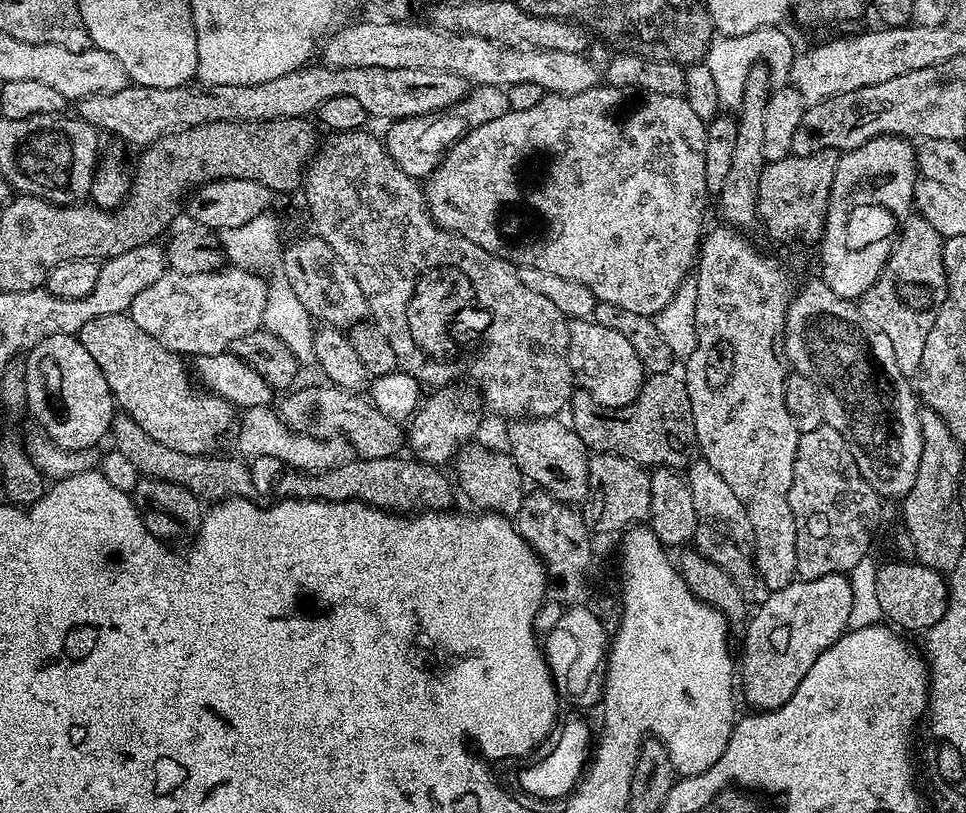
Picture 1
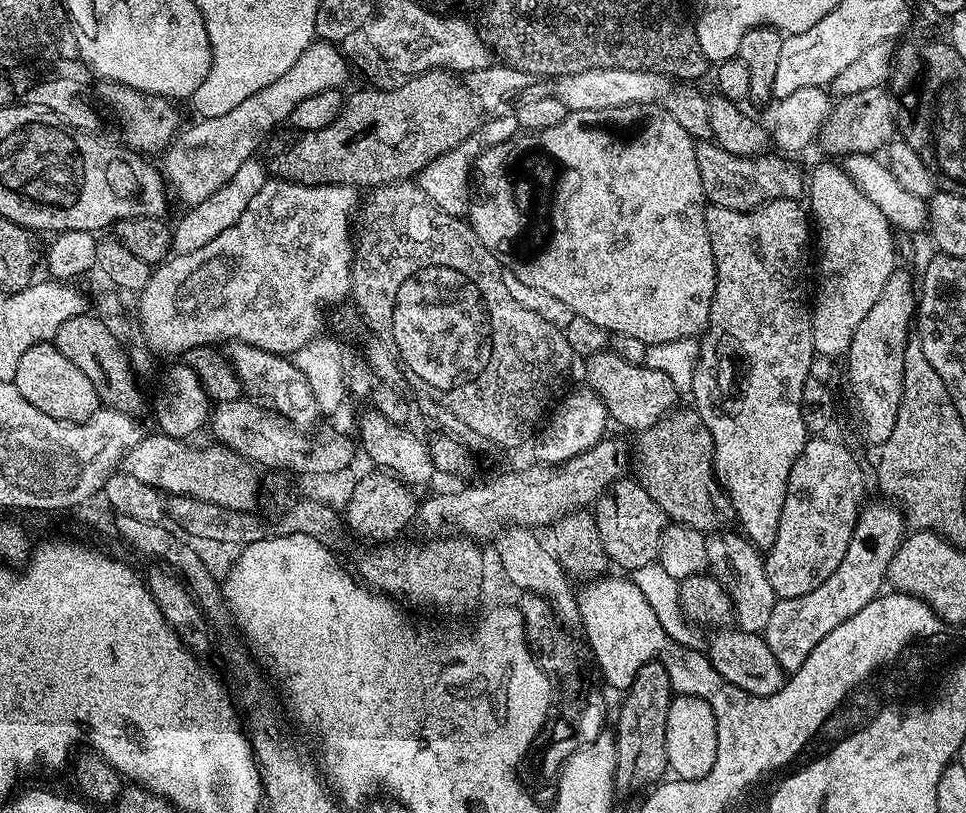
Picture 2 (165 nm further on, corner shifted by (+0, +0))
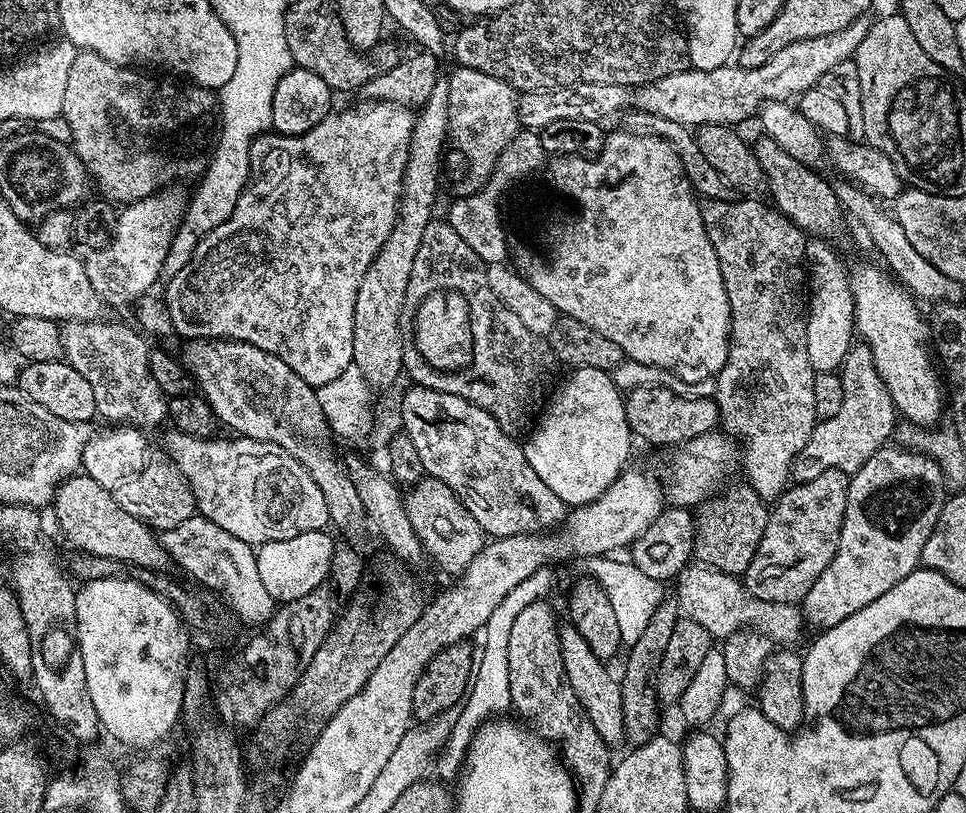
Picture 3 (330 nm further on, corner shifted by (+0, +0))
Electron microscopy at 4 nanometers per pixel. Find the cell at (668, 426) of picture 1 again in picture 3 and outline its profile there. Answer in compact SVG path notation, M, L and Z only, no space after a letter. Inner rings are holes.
M741 486L730 491L720 492L695 509L696 537L692 551L699 563L739 577L750 566L758 550L758 542L762 542L762 534L766 534L770 508L752 488Z

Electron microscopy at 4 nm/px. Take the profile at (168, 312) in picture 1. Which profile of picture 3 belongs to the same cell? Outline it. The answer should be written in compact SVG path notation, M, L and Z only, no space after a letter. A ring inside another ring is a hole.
M368 100L363 103L357 108L348 108L340 113L337 111L322 118L322 122L318 122L314 130L306 130L306 134L297 136L265 134L253 140L250 146L252 167L250 179L248 185L240 192L238 202L234 206L234 214L230 214L230 218L222 222L222 226L210 230L210 234L206 234L206 238L198 242L189 264L182 266L182 270L178 270L178 274L174 274L174 278L167 281L166 307L173 320L175 331L180 336L182 334L184 338L194 340L241 340L253 344L258 346L258 350L266 350L282 358L282 362L286 362L286 366L290 366L290 370L294 370L298 378L302 378L315 389L334 382L353 364L354 302L358 298L358 286L362 286L362 278L366 270L370 270L370 262L374 262L386 238L390 238L390 230L396 224L396 213L404 191L404 171L408 161L412 131L416 125L416 116L408 113L410 108L407 103L394 100Z

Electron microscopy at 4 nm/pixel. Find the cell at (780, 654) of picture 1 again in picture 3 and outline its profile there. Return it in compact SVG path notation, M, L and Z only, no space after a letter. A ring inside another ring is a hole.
M885 446L877 450L857 472L851 473L846 494L846 514L842 518L840 549L834 554L830 566L810 586L802 601L805 621L816 630L832 628L838 622L858 614L862 606L870 606L874 598L882 598L886 590L898 586L902 578L921 567L922 546L936 528L938 514L946 499L943 470L931 459L908 447Z

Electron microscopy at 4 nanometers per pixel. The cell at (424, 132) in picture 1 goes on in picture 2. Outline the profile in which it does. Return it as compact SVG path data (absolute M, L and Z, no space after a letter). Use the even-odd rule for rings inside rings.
M496 114L485 119L480 129L470 134L470 138L466 138L466 142L458 142L454 150L446 150L446 154L434 158L421 170L418 187L440 207L442 212L451 216L467 217L468 207L472 205L474 199L474 169L480 155L488 148L512 140L520 131L520 123L514 114Z

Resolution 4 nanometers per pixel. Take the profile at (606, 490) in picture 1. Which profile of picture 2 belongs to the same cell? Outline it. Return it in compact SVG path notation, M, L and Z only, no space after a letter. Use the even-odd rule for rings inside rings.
M639 482L623 484L611 493L612 509L608 512L608 524L600 524L600 537L604 543L604 553L615 567L617 564L620 568L629 568L630 571L636 572L639 568L650 567L651 564L653 567L659 561L666 517L658 502L654 502L654 498L646 494Z

